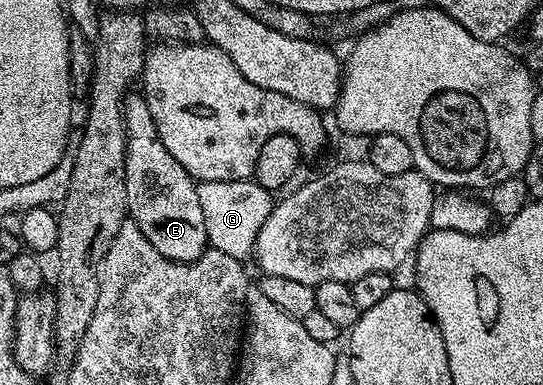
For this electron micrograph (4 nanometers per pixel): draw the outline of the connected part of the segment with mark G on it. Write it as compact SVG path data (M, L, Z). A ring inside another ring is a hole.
M252 178L242 181L200 182L196 191L198 204L202 204L202 216L206 219L209 247L240 261L249 259L255 251L258 232L272 212L274 198L271 191L262 188Z

